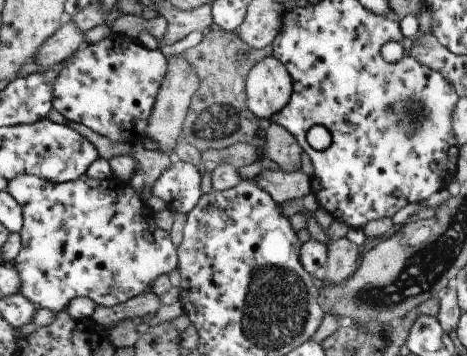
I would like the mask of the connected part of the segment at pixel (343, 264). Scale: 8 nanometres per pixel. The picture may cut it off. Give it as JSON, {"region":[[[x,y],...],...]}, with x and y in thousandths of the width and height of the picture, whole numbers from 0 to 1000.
{"region":[[[728,669],[700,691],[700,744],[681,772],[683,789],[698,798],[730,798],[739,792],[760,761],[767,744],[767,688]]]}

